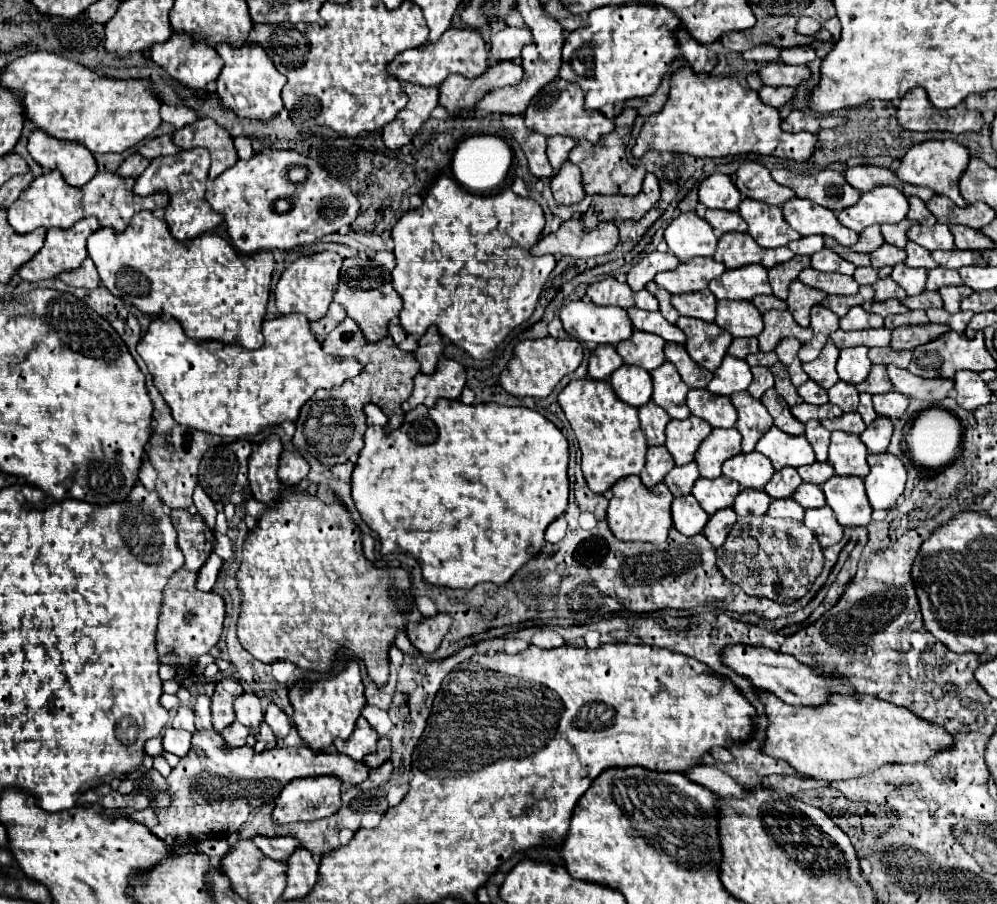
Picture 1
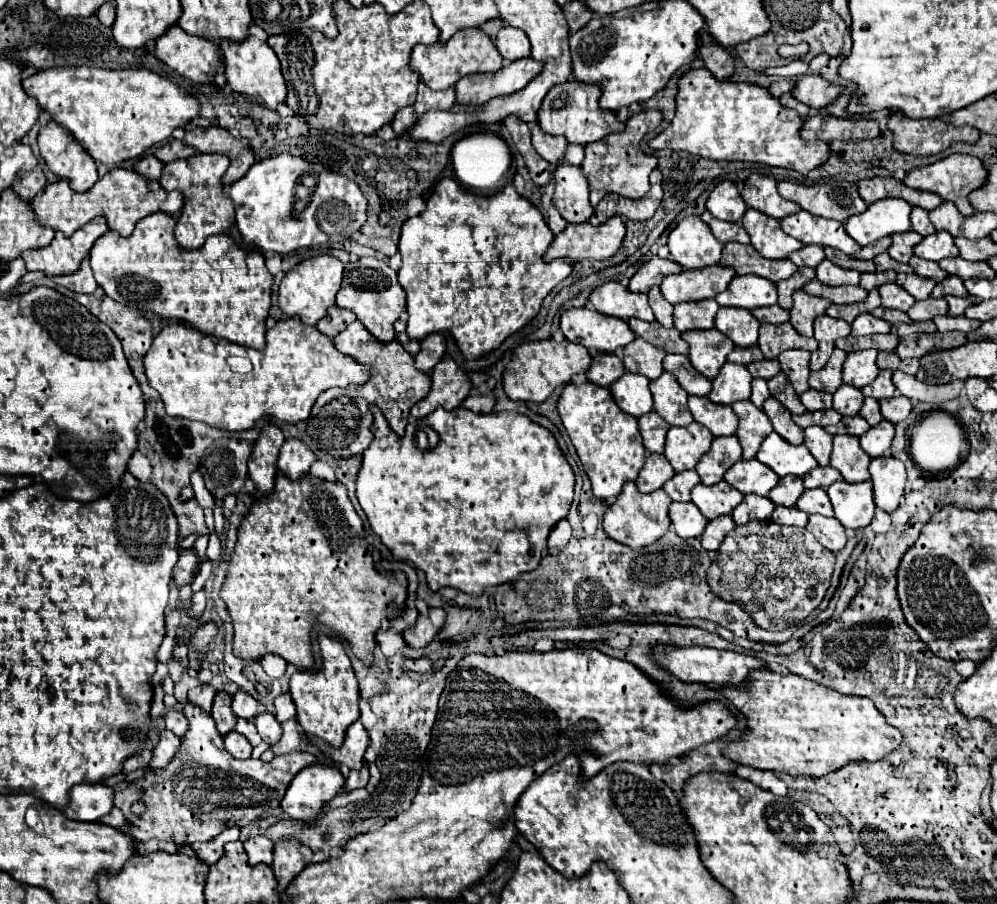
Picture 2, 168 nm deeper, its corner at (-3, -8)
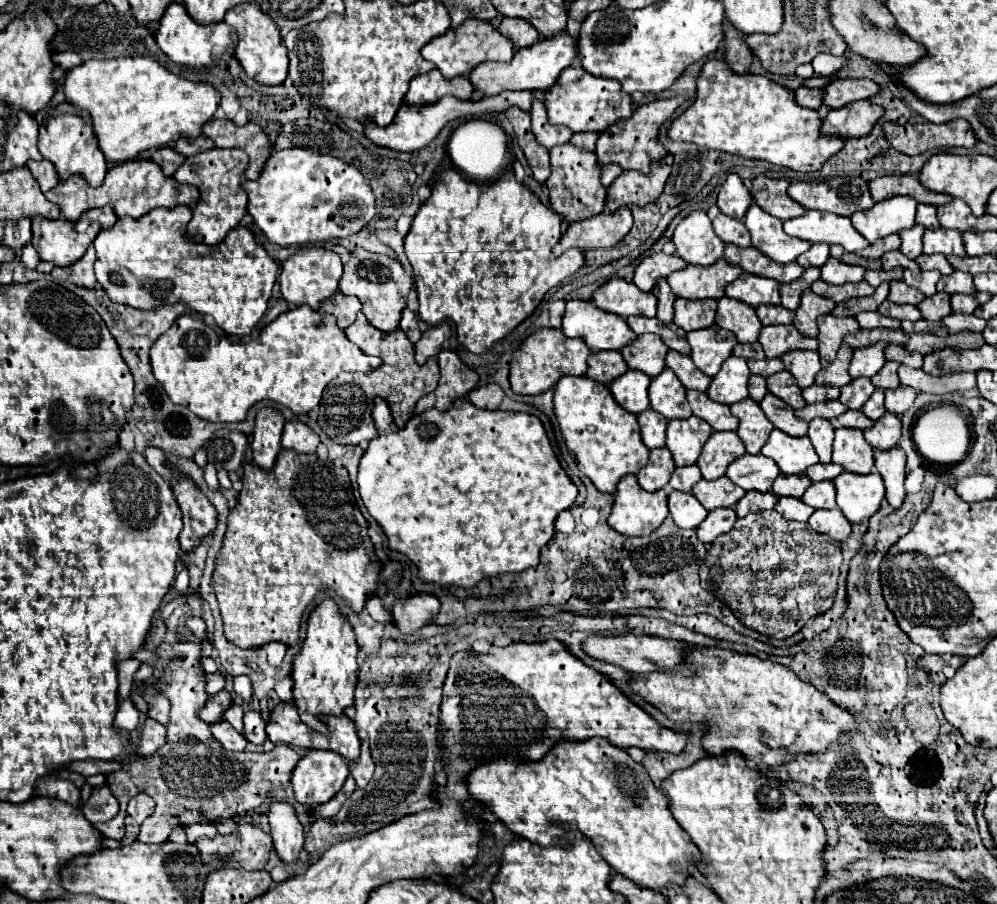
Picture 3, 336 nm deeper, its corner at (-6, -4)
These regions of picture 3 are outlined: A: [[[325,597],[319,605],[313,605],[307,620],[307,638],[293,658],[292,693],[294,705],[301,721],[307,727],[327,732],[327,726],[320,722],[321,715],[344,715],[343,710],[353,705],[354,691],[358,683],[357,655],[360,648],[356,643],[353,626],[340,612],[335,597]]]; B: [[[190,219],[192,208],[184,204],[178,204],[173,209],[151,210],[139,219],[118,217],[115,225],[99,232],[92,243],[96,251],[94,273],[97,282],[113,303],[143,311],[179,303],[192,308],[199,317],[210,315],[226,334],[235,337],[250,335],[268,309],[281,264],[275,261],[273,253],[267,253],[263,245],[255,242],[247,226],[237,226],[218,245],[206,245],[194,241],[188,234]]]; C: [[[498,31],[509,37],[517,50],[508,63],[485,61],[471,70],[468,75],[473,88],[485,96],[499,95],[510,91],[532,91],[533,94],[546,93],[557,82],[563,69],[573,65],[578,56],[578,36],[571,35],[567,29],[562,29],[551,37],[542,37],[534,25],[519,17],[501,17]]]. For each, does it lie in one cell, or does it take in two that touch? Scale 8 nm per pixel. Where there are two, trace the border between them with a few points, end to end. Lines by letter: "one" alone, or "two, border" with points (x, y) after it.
A: one
B: one
C: two, border (542, 37), (528, 46), (522, 46), (517, 49)

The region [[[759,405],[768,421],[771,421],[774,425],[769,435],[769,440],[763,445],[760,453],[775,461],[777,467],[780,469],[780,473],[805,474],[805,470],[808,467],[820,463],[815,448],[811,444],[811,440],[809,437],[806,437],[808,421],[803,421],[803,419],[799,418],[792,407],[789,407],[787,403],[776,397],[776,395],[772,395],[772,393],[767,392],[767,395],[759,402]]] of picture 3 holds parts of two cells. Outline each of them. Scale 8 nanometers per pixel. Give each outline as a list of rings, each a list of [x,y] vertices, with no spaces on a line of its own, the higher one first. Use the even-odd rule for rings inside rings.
[[[767,392],[767,395],[759,402],[759,405],[768,421],[773,423],[774,428],[780,429],[780,431],[793,437],[806,436],[808,421],[803,421],[803,419],[799,418],[795,414],[795,410],[779,397],[776,397],[776,395]]]
[[[773,428],[760,453],[777,463],[780,473],[805,474],[811,465],[820,463],[809,437],[793,437]]]

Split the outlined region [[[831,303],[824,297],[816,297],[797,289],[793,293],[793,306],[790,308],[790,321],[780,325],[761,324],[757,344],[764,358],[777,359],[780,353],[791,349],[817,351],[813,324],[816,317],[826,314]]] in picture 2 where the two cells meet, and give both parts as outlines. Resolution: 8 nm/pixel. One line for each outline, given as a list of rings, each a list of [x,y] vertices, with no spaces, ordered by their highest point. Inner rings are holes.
[[[797,289],[793,293],[793,306],[790,308],[790,323],[800,335],[814,336],[813,324],[816,317],[826,314],[831,303],[824,297],[816,297],[806,293],[803,289]]]
[[[790,322],[780,325],[761,324],[757,344],[767,359],[777,359],[786,350],[803,349],[814,352],[818,348],[814,336],[800,335]]]

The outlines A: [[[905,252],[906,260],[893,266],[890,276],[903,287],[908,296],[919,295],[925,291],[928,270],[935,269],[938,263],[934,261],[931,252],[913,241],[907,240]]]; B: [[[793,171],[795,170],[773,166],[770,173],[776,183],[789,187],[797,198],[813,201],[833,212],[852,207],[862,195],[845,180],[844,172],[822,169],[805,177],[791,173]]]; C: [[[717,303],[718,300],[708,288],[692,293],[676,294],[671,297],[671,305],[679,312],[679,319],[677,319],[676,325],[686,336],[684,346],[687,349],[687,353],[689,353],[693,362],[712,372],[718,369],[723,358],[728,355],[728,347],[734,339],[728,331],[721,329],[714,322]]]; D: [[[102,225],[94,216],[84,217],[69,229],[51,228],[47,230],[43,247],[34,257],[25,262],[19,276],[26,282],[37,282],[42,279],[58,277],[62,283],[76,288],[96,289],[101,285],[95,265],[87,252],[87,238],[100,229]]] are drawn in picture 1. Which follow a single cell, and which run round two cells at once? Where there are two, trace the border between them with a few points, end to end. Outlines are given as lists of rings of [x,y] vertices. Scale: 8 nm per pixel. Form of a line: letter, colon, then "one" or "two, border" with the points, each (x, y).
A: two, border (904, 261), (909, 267), (921, 267), (927, 270)
B: one
C: two, border (679, 316), (693, 316), (713, 321)
D: two, border (88, 256), (76, 268), (65, 270), (57, 276)

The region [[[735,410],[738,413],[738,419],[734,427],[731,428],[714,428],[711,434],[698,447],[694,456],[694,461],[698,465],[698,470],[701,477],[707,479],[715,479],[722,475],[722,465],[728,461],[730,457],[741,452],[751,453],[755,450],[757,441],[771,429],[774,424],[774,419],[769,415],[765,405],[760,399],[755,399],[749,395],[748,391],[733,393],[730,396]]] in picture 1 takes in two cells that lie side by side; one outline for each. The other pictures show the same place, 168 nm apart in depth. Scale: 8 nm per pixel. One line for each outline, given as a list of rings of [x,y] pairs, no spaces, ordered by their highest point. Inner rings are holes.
[[[747,390],[733,393],[730,398],[738,413],[734,426],[742,435],[741,450],[751,453],[755,450],[757,441],[771,429],[774,419],[761,400],[751,397]]]
[[[736,427],[714,428],[698,447],[694,461],[701,477],[715,479],[722,475],[722,465],[742,452],[742,435]]]

